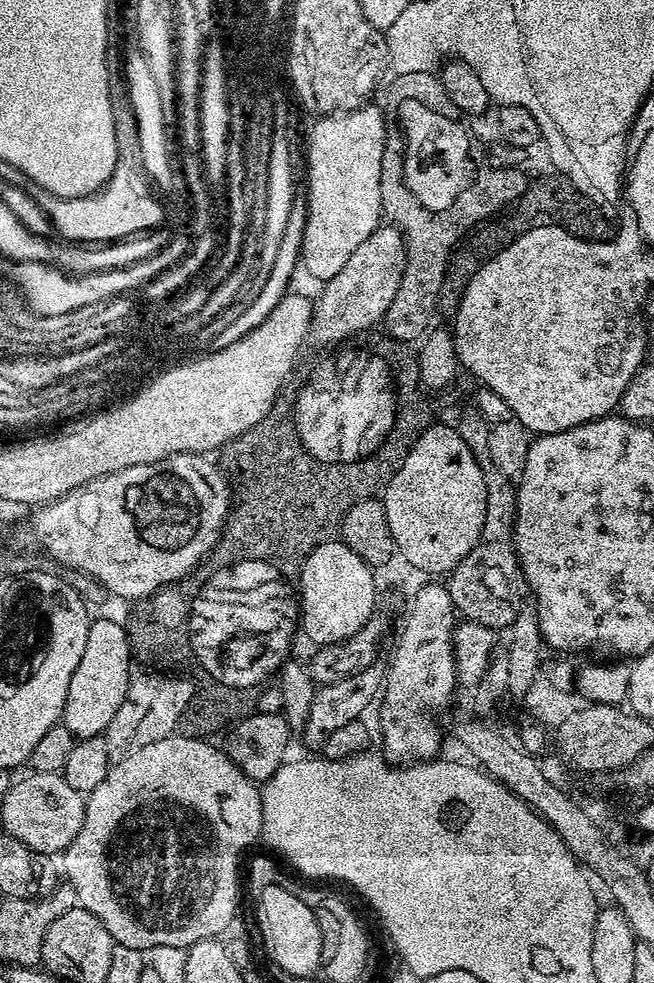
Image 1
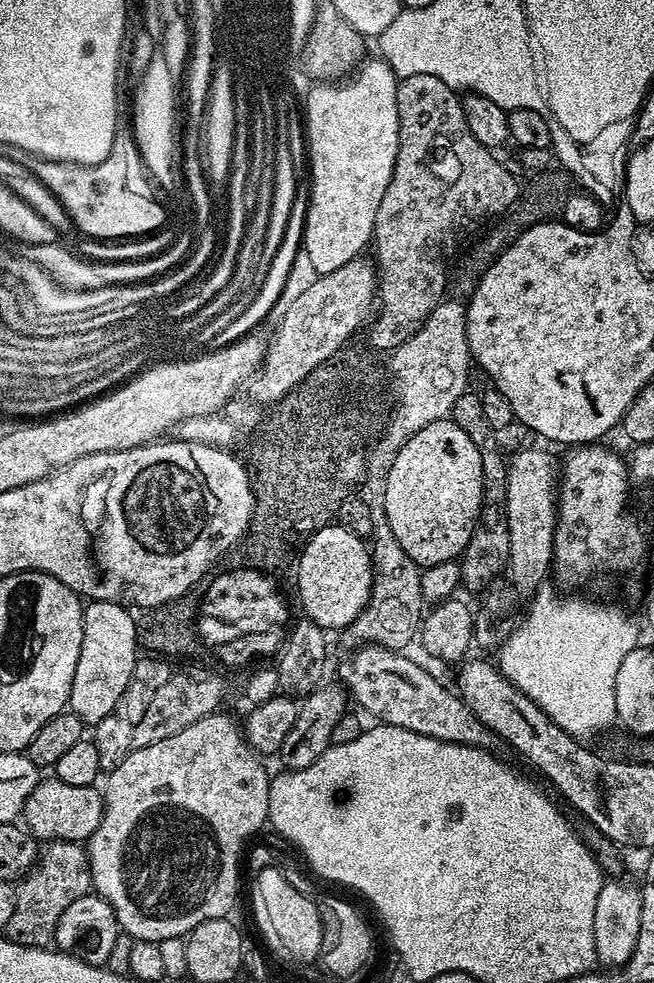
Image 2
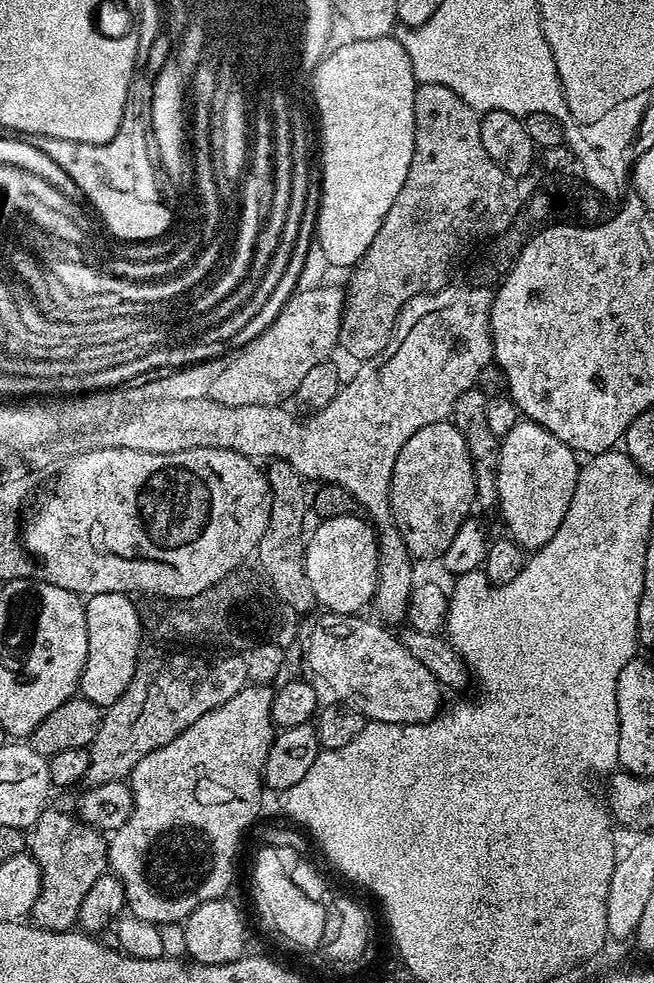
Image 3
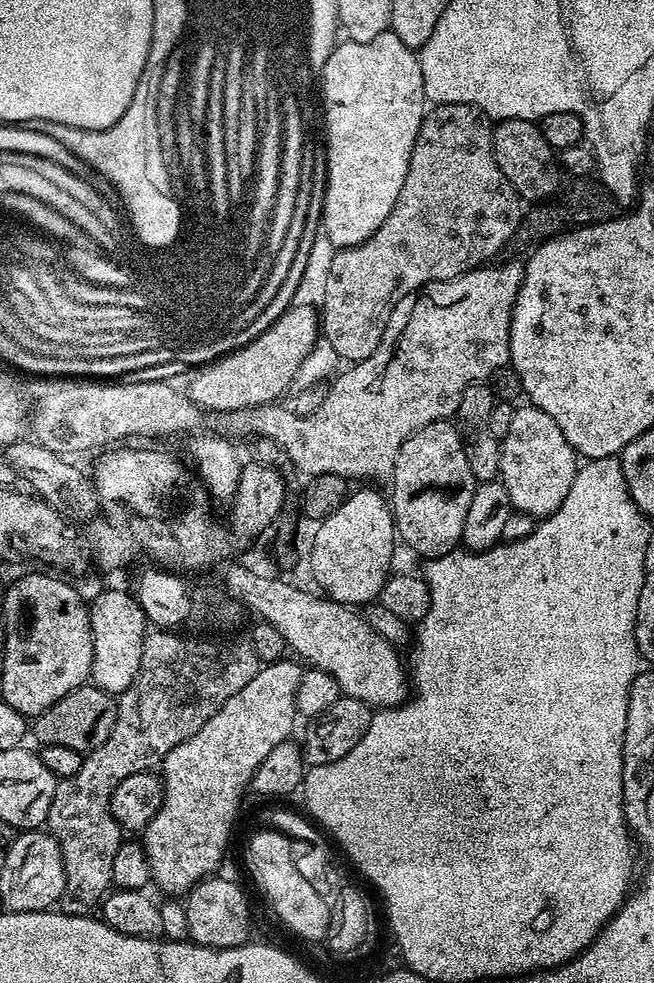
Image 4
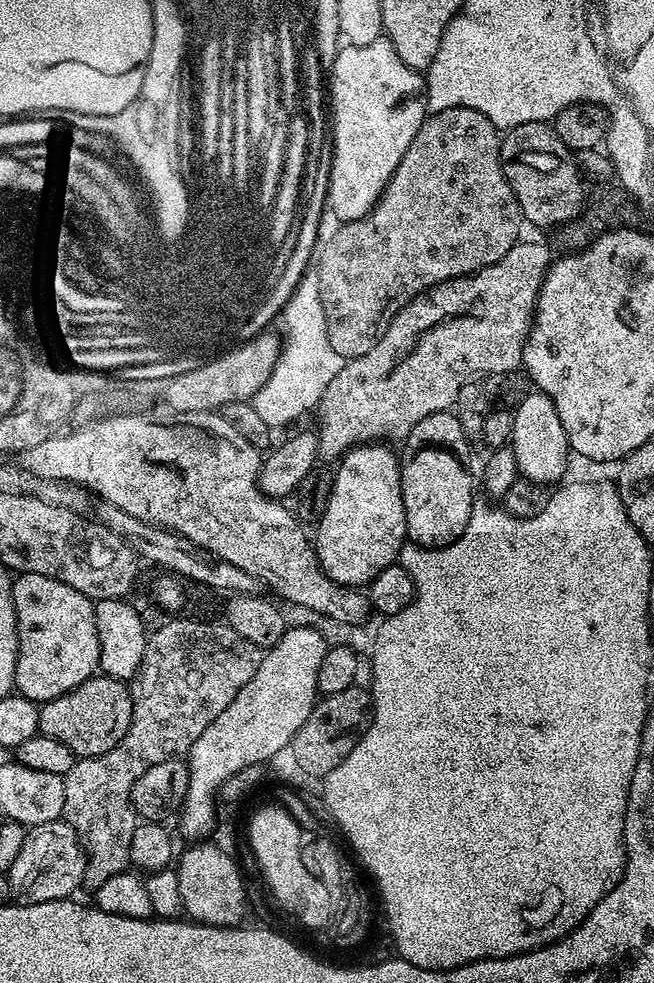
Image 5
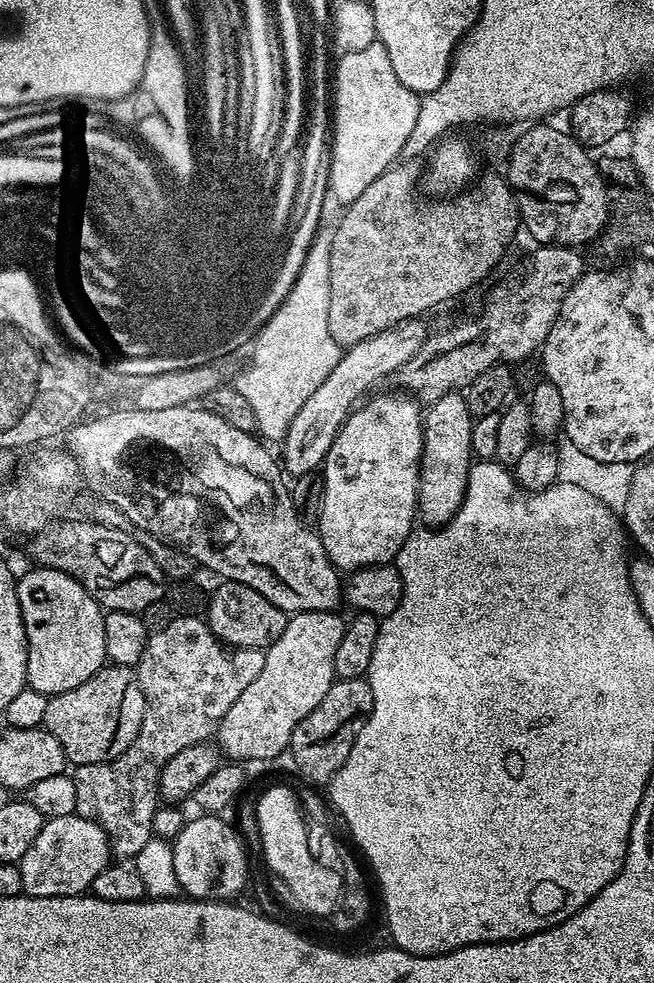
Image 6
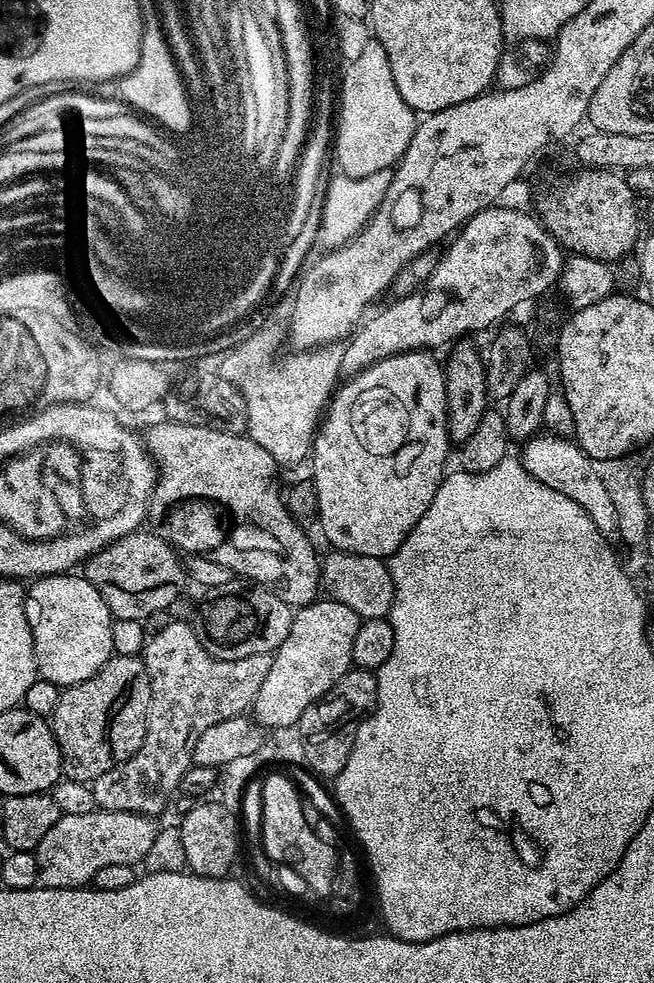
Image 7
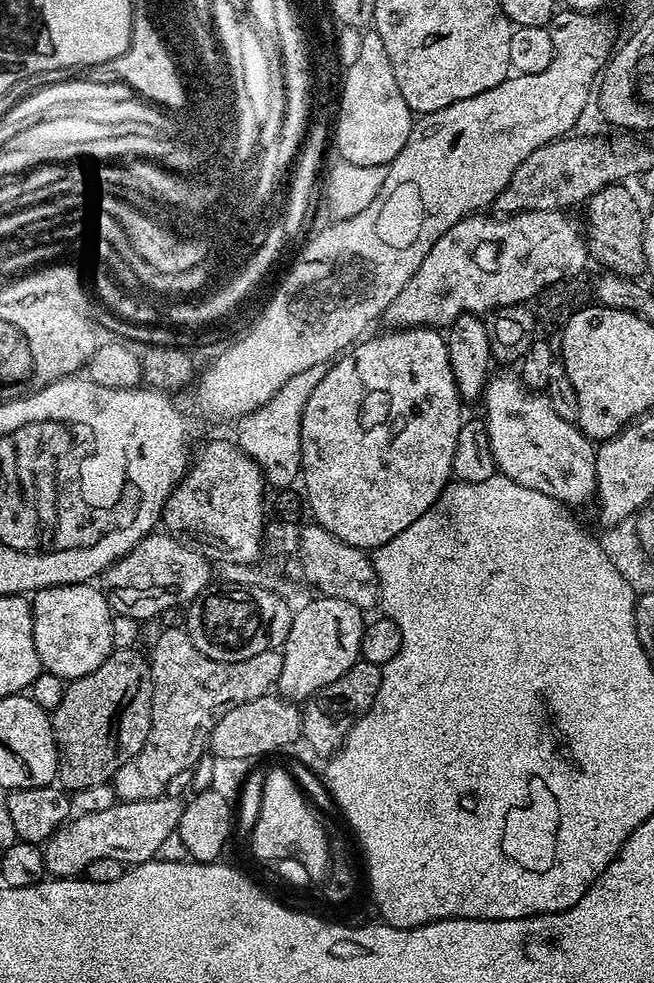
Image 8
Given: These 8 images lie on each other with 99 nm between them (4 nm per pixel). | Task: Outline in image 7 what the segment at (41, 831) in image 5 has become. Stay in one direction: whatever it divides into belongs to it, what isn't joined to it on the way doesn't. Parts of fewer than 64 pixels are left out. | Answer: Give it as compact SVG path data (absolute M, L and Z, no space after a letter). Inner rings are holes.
M94 810L84 815L61 815L36 848L40 884L45 888L85 887L105 866L137 865L149 852L159 825L143 813Z

